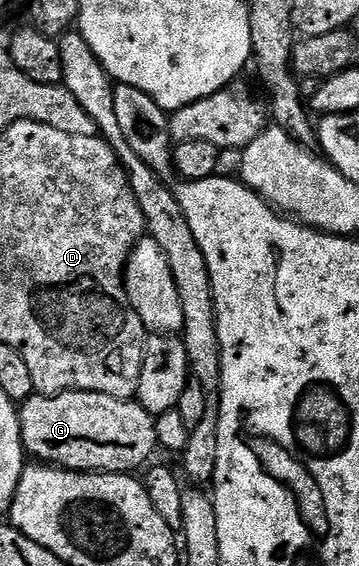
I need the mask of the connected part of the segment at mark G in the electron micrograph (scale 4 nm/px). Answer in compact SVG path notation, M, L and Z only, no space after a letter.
M59 392L57 396L33 394L20 404L24 451L37 461L74 472L135 473L149 463L152 451L157 451L156 421L135 399L119 400L110 394L97 392Z

